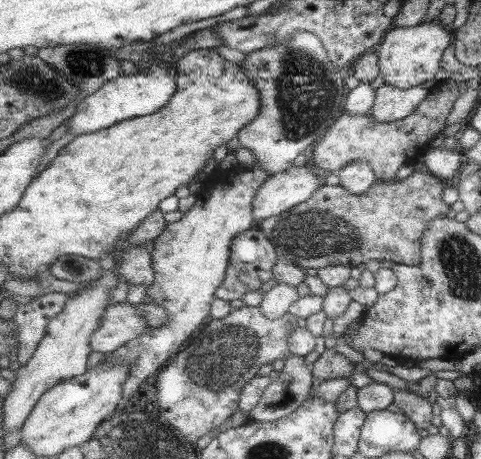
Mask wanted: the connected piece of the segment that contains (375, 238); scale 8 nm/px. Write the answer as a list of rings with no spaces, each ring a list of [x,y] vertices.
[[[420,169],[404,180],[391,182],[379,180],[363,195],[357,195],[341,183],[324,185],[309,201],[281,215],[259,221],[258,226],[276,245],[281,258],[306,269],[322,270],[341,264],[356,267],[373,259],[415,266],[423,263],[424,260],[422,241],[428,225],[434,219],[446,216],[451,211],[451,206],[443,199],[443,191],[449,184],[450,182],[431,174],[428,170]]]

